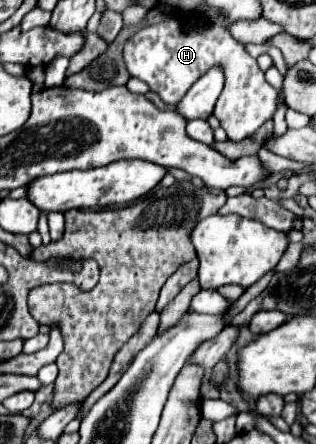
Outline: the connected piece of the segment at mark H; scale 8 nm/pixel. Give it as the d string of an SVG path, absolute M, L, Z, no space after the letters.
M167 20L149 28L139 30L123 48L123 58L129 74L149 84L153 92L161 96L167 104L179 104L187 90L197 78L201 78L211 66L221 66L225 70L225 88L215 104L215 116L221 120L229 140L241 142L273 118L277 110L279 94L265 80L255 58L251 58L243 44L237 42L225 28L217 24L197 26L195 30L181 30L181 20Z

